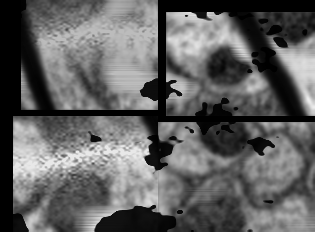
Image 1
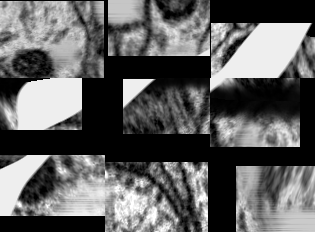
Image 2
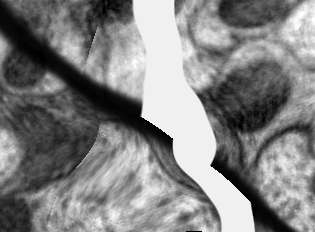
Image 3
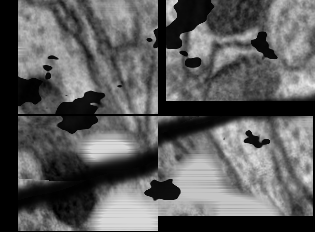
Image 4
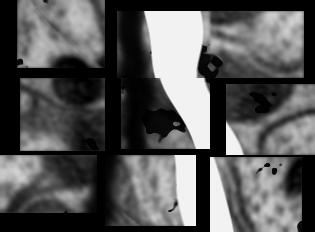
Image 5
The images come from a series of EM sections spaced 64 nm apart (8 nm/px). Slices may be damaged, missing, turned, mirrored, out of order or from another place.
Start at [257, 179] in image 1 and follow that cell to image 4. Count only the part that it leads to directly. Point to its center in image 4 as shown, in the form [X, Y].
[297, 12]

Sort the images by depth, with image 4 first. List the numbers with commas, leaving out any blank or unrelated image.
4, 5, 2, 3, 1

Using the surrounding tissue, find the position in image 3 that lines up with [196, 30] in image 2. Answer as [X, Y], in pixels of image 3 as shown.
[185, 22]

